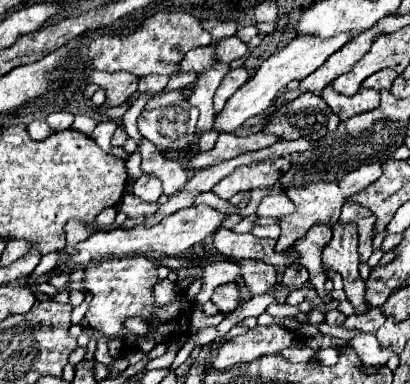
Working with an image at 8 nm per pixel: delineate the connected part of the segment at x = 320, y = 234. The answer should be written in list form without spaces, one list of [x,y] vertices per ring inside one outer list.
[[[316,224],[314,228],[308,230],[308,234],[304,238],[296,240],[290,246],[290,250],[296,250],[296,254],[300,254],[300,264],[304,264],[304,268],[308,268],[308,272],[312,276],[312,285],[320,298],[328,303],[332,298],[325,290],[326,272],[322,268],[320,254],[330,238],[332,238],[332,230],[326,224]]]

